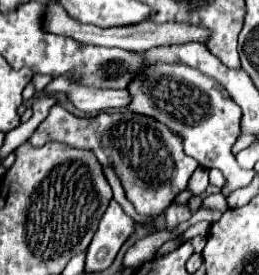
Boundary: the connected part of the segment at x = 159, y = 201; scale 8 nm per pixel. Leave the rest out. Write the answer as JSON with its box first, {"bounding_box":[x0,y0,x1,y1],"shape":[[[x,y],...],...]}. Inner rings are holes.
{"bounding_box":[29,105,199,217],"shape":[[[55,105],[29,139],[33,147],[41,147],[47,141],[63,141],[71,147],[91,149],[99,163],[113,165],[127,199],[135,205],[137,213],[149,217],[161,215],[169,203],[187,187],[193,171],[199,167],[195,159],[183,153],[181,139],[177,135],[171,135],[171,131],[153,119],[131,115],[131,111],[101,113],[91,119],[81,119],[71,115],[61,105]]]}

